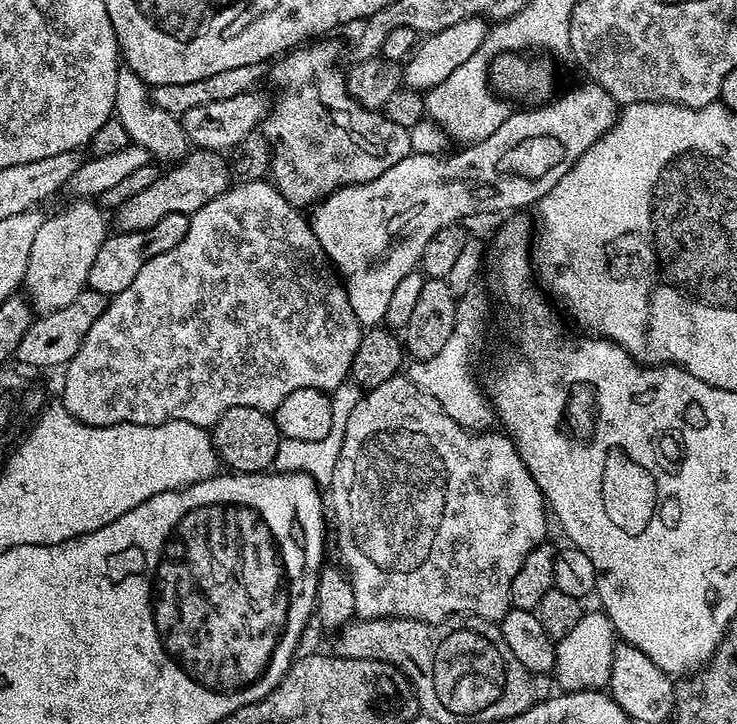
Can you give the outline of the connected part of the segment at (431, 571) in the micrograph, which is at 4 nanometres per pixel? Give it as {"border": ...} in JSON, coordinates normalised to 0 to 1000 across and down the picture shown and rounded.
{"border":[[[540,517],[535,522],[518,528],[518,533],[498,537],[490,546],[486,561],[480,561],[480,568],[475,570],[475,583],[469,583],[469,599],[464,605],[464,627],[459,627],[459,644],[453,644],[453,660],[448,670],[448,678],[450,678],[450,691],[448,685],[448,713],[449,717],[450,713],[456,717],[456,751],[461,756],[463,773],[460,773],[460,778],[469,786],[472,801],[480,812],[483,851],[497,856],[512,856],[520,851],[544,851],[547,856],[585,856],[590,859],[593,856],[605,856],[609,851],[651,851],[657,856],[677,859],[689,847],[689,841],[695,838],[692,809],[697,804],[697,793],[703,793],[703,782],[708,782],[708,776],[714,776],[714,765],[719,765],[719,760],[725,760],[731,751],[739,750],[742,740],[738,739],[744,735],[744,718],[746,724],[746,713],[741,706],[738,685],[730,677],[725,660],[719,660],[719,649],[714,649],[714,644],[691,602],[678,594],[635,595],[619,583],[616,577],[611,577],[611,573],[601,568],[596,555],[583,543],[577,541],[566,526],[563,530],[562,526],[552,525],[548,517]]]}

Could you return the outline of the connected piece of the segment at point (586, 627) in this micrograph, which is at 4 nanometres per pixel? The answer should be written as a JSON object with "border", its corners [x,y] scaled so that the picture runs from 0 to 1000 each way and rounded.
{"border":[[[818,843],[794,844],[768,881],[754,885],[752,945],[768,956],[807,956],[825,950],[833,920],[833,898],[839,888],[836,867]]]}

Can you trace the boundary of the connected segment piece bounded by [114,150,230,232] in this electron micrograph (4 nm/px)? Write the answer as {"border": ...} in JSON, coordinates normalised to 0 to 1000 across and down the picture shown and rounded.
{"border":[[[261,207],[248,221],[235,225],[233,232],[218,236],[216,246],[198,262],[182,268],[182,273],[171,273],[166,285],[155,289],[157,320],[186,320],[187,318],[204,318],[225,296],[252,296],[259,298],[262,293],[274,290],[280,279],[296,273],[312,257],[311,222],[300,211],[281,207]]]}

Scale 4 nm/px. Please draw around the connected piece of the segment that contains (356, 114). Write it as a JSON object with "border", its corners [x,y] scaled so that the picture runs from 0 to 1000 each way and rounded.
{"border":[[[426,58],[407,64],[379,79],[368,90],[366,110],[380,120],[374,138],[368,140],[355,184],[368,204],[366,249],[395,282],[412,290],[441,276],[450,265],[476,254],[495,254],[513,240],[524,240],[529,229],[545,224],[559,210],[559,185],[552,177],[531,167],[520,153],[505,153],[488,145],[471,124],[468,101],[461,99],[456,81],[461,66],[456,61]]]}

